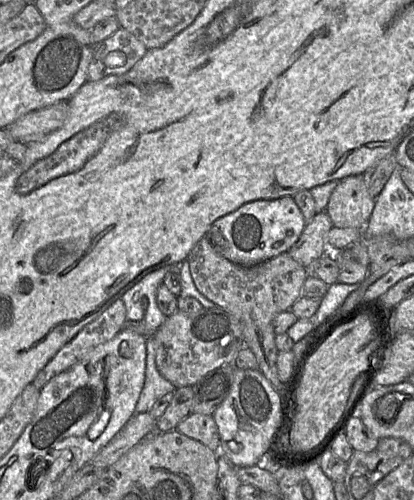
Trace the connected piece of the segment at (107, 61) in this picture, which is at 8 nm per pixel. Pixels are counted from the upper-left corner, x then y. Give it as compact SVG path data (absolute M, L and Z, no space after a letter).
M120 27L114 34L94 45L87 81L125 74L142 59L147 50L133 34Z

